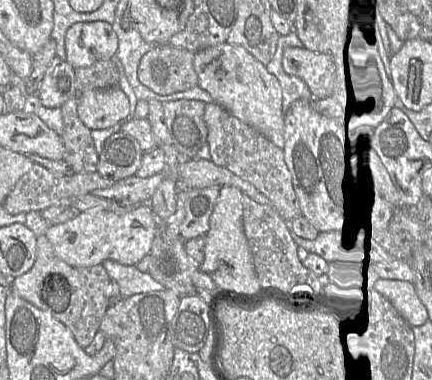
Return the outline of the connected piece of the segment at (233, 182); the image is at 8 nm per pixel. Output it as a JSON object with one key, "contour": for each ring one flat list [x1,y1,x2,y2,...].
{"contour":[[191,159,178,166,177,190,181,188,204,188,235,186,254,201,271,205,271,201,254,185,230,170,216,165,212,160]]}

